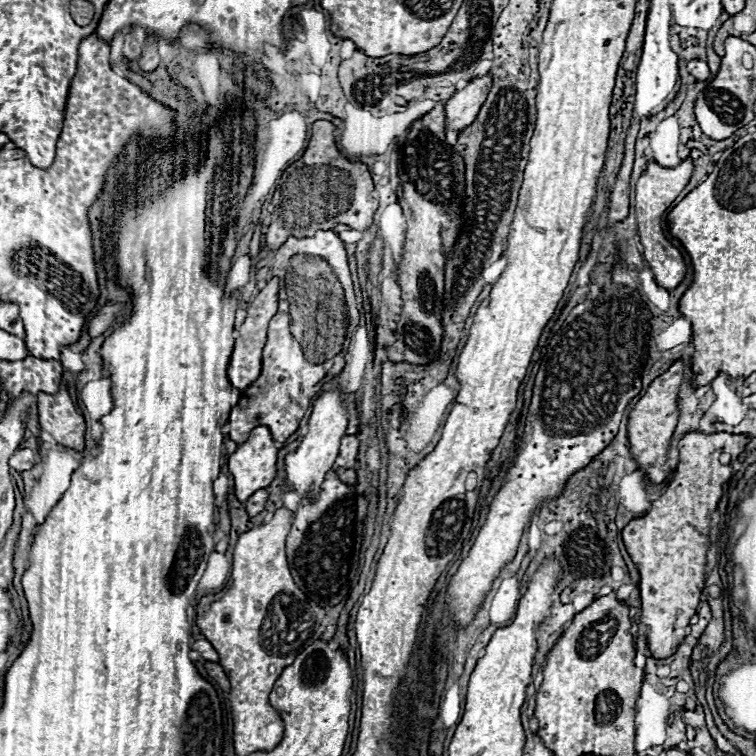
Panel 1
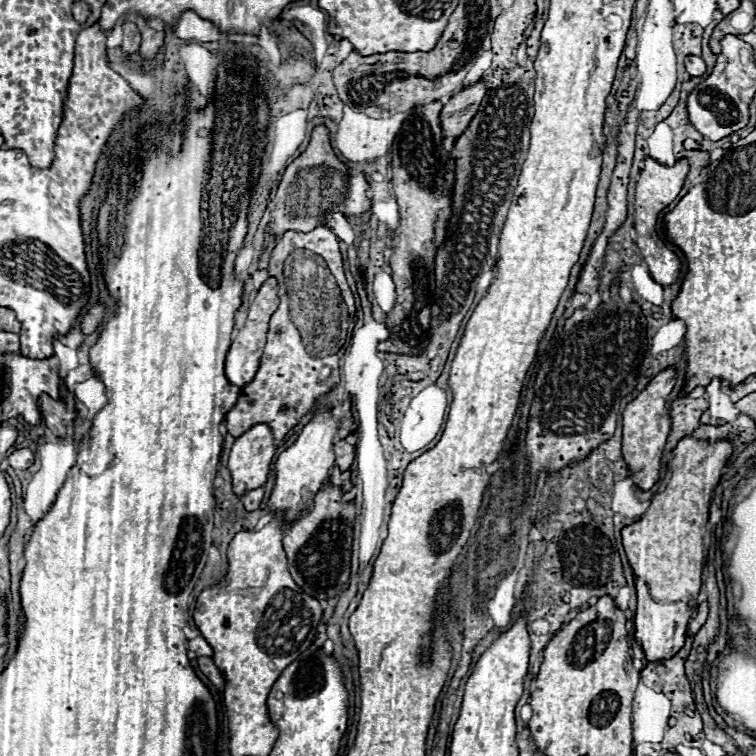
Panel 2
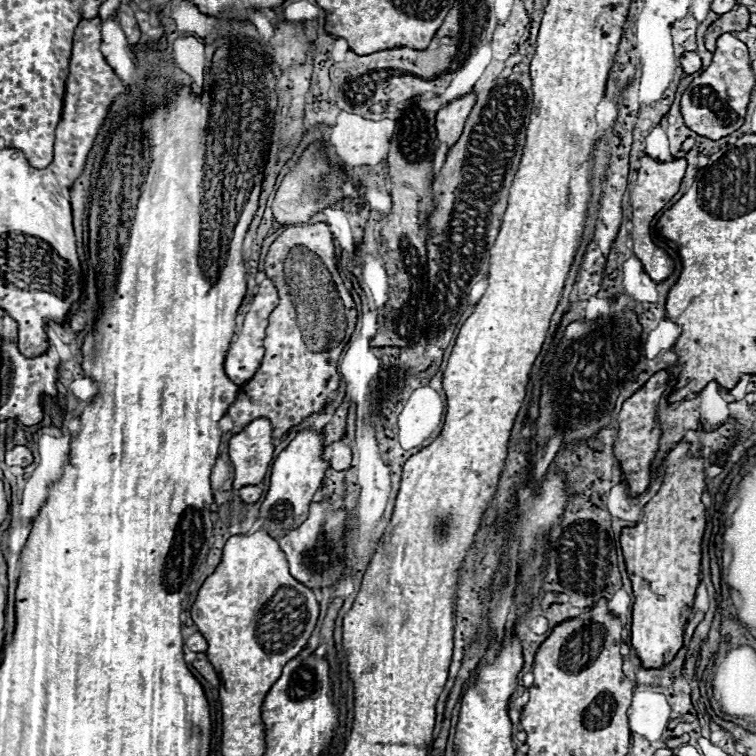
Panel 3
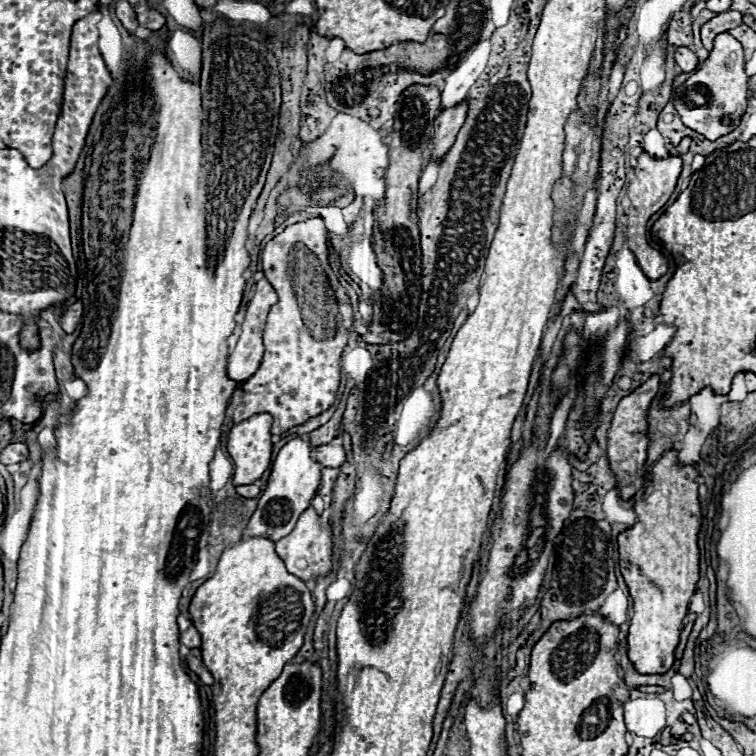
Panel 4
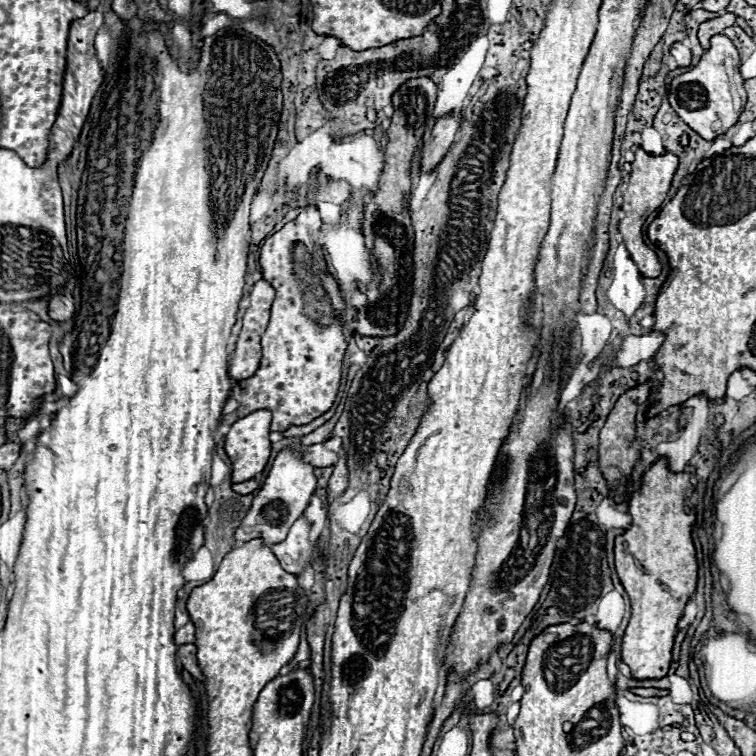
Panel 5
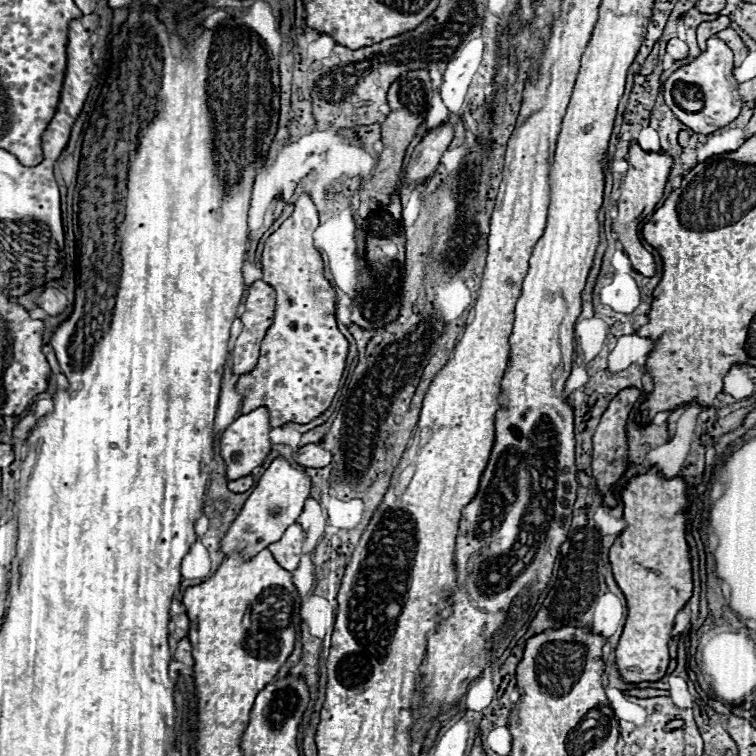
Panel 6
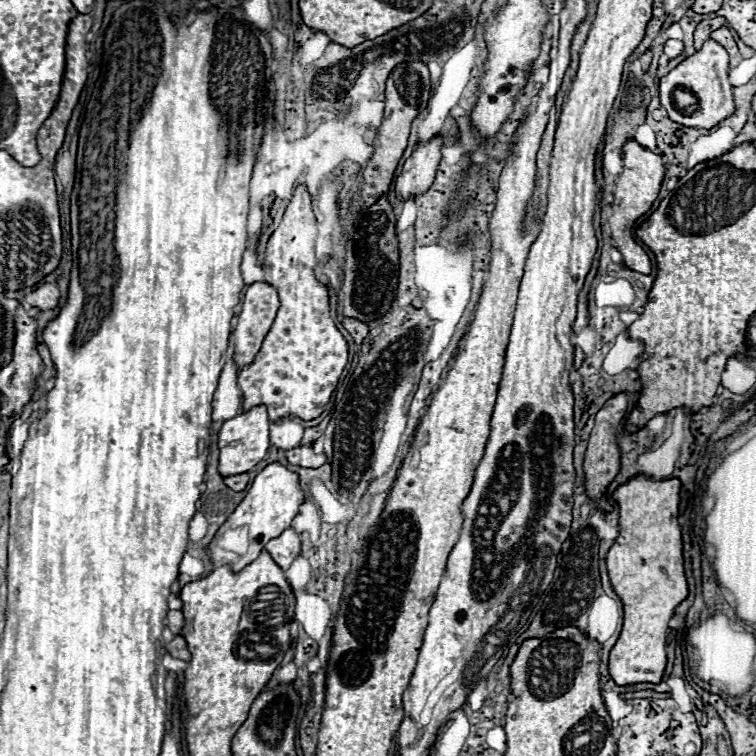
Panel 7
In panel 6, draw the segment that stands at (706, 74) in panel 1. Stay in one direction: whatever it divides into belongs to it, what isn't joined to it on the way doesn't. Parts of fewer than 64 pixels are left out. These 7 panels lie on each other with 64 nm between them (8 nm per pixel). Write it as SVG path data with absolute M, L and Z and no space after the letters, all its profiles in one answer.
M672 38L672 40L668 42L668 46L666 46L666 52L668 52L674 60L686 60L686 56L688 56L688 46L686 46L686 42L682 42L682 40L678 40L678 38Z

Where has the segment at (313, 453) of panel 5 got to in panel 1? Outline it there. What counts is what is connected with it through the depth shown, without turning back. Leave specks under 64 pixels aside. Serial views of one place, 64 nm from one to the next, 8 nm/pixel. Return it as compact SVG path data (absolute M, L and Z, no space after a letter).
M344 436L340 444L340 464L344 468L354 468L360 454L360 438L358 436Z

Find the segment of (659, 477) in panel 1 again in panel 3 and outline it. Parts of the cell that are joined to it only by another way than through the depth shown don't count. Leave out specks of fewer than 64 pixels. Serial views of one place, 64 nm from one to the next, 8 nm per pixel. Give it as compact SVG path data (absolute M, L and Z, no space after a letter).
M668 370L656 372L632 398L624 402L618 414L618 440L614 444L614 454L620 462L624 480L628 482L632 496L642 494L652 480L652 460L656 456L662 436L662 424L656 420L656 412L658 412L658 402L668 388L668 378L670 378Z

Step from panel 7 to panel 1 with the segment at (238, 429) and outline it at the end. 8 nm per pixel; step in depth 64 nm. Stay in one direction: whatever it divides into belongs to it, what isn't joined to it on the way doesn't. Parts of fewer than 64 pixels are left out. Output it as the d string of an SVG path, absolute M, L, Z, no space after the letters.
M266 426L254 428L250 438L228 460L228 468L234 474L236 498L246 502L256 490L268 488L278 472L276 462L278 448L274 446L270 430Z

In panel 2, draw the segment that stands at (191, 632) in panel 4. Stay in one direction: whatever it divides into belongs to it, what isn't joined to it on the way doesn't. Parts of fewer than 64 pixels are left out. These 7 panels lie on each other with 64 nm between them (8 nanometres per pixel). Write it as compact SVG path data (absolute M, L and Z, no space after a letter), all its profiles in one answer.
M202 636L190 640L190 642L188 642L188 648L190 648L192 652L196 652L198 656L206 656L206 658L212 658L212 654L214 654L212 648L208 646L208 642L206 642Z

